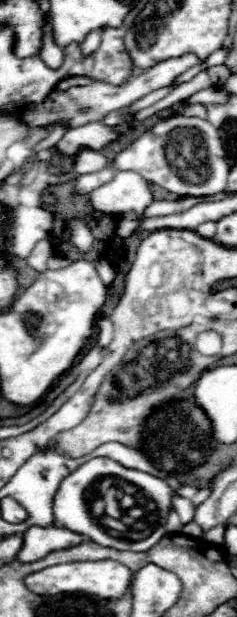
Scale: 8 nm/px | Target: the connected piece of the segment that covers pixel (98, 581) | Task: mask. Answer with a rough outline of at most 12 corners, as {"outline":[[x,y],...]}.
{"outline":[[112,559],[58,564],[28,575],[40,596],[122,597],[132,571]]}

